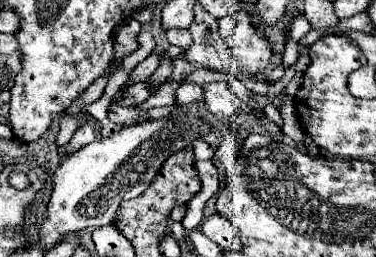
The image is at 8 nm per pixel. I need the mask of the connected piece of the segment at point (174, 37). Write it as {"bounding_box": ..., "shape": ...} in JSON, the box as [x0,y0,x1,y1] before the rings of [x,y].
{"bounding_box":[166,29,192,49],"shape":[[[184,29],[184,31],[168,31],[166,37],[168,37],[168,41],[170,41],[172,45],[178,45],[178,47],[182,47],[182,49],[188,49],[188,45],[192,43],[192,37],[190,37],[188,29]]]}

